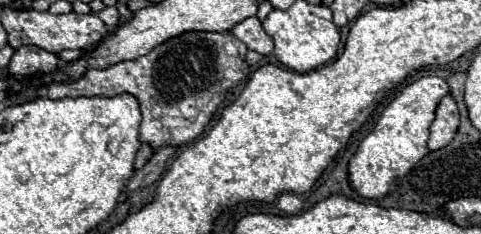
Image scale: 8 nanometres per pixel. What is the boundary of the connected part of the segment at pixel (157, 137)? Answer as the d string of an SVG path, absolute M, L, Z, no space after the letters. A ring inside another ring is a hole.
M184 33L172 37L164 45L154 47L148 55L134 61L122 61L108 69L88 69L82 79L70 83L52 83L48 87L50 99L60 97L82 97L82 95L108 95L130 93L140 101L142 123L140 141L150 143L154 149L164 145L184 145L200 137L216 107L224 101L224 95L234 87L244 73L246 45L232 33ZM234 75L236 79L234 79ZM166 119L180 119L186 123L170 123Z

